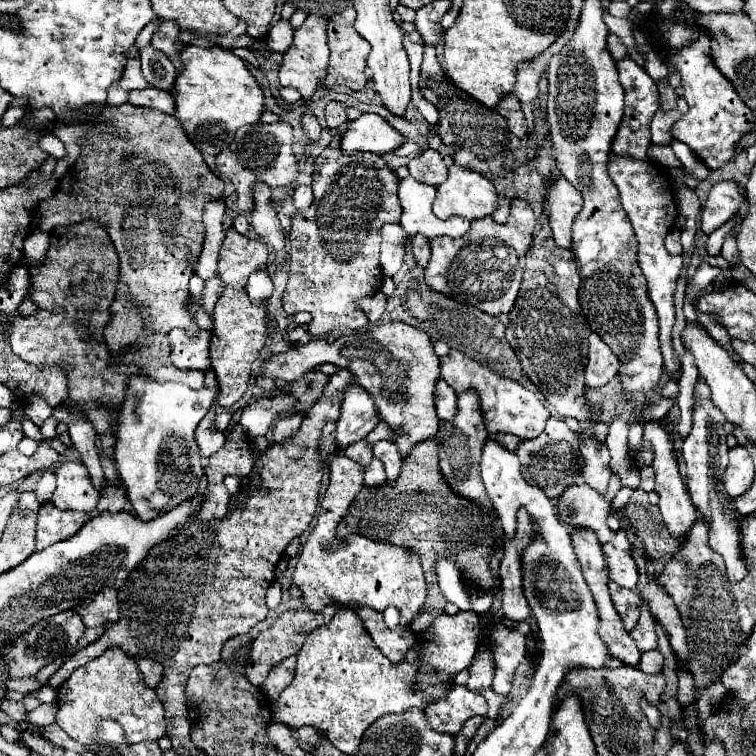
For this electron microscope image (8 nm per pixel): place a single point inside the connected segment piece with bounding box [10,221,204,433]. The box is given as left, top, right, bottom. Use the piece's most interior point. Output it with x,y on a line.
73,287

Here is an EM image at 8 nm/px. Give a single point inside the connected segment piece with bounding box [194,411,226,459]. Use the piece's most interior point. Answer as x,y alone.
209,440

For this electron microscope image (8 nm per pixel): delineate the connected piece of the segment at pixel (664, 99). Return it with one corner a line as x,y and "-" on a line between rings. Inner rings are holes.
666,83
666,85
658,85
660,87
660,103
664,109
674,109
676,107
676,93
674,89

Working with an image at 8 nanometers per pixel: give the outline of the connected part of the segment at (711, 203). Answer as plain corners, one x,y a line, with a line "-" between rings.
730,179
730,181
714,183
706,199
706,205
702,209
702,215
700,215
702,231
710,235
718,227
722,227
728,219
732,219
740,211
740,205
744,201
746,197
736,181

